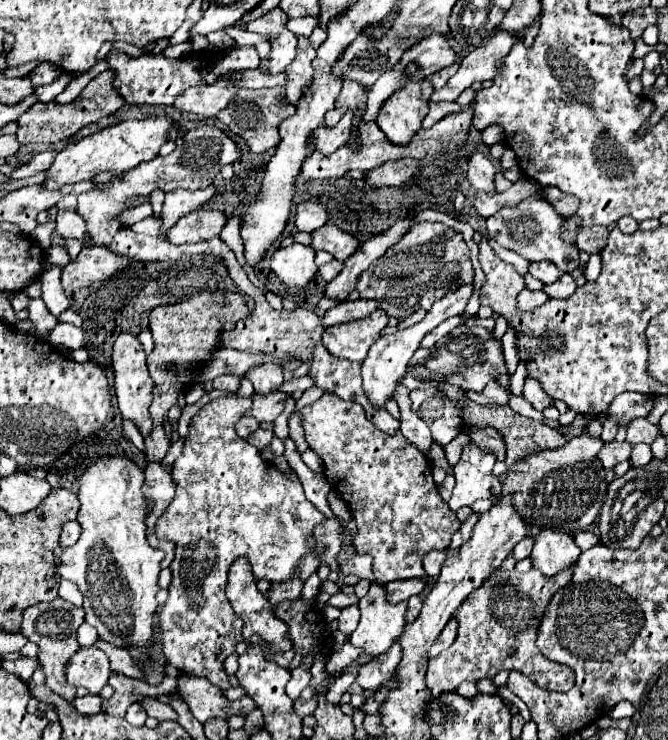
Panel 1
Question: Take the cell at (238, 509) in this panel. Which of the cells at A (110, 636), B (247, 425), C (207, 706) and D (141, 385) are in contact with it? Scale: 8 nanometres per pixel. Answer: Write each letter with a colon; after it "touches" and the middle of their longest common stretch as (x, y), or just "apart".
A: touches (156, 615)
B: touches (236, 431)
C: touches (205, 679)
D: apart

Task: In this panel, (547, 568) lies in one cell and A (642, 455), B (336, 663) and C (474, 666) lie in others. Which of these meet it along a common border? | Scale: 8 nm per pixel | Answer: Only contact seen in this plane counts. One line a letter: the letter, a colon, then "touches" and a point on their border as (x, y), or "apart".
A: apart
B: apart
C: touches (552, 575)

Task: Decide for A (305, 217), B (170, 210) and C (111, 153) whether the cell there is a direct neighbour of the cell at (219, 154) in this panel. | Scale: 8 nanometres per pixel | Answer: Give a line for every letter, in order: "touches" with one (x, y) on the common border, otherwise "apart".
A: apart
B: touches (189, 189)
C: touches (141, 164)

